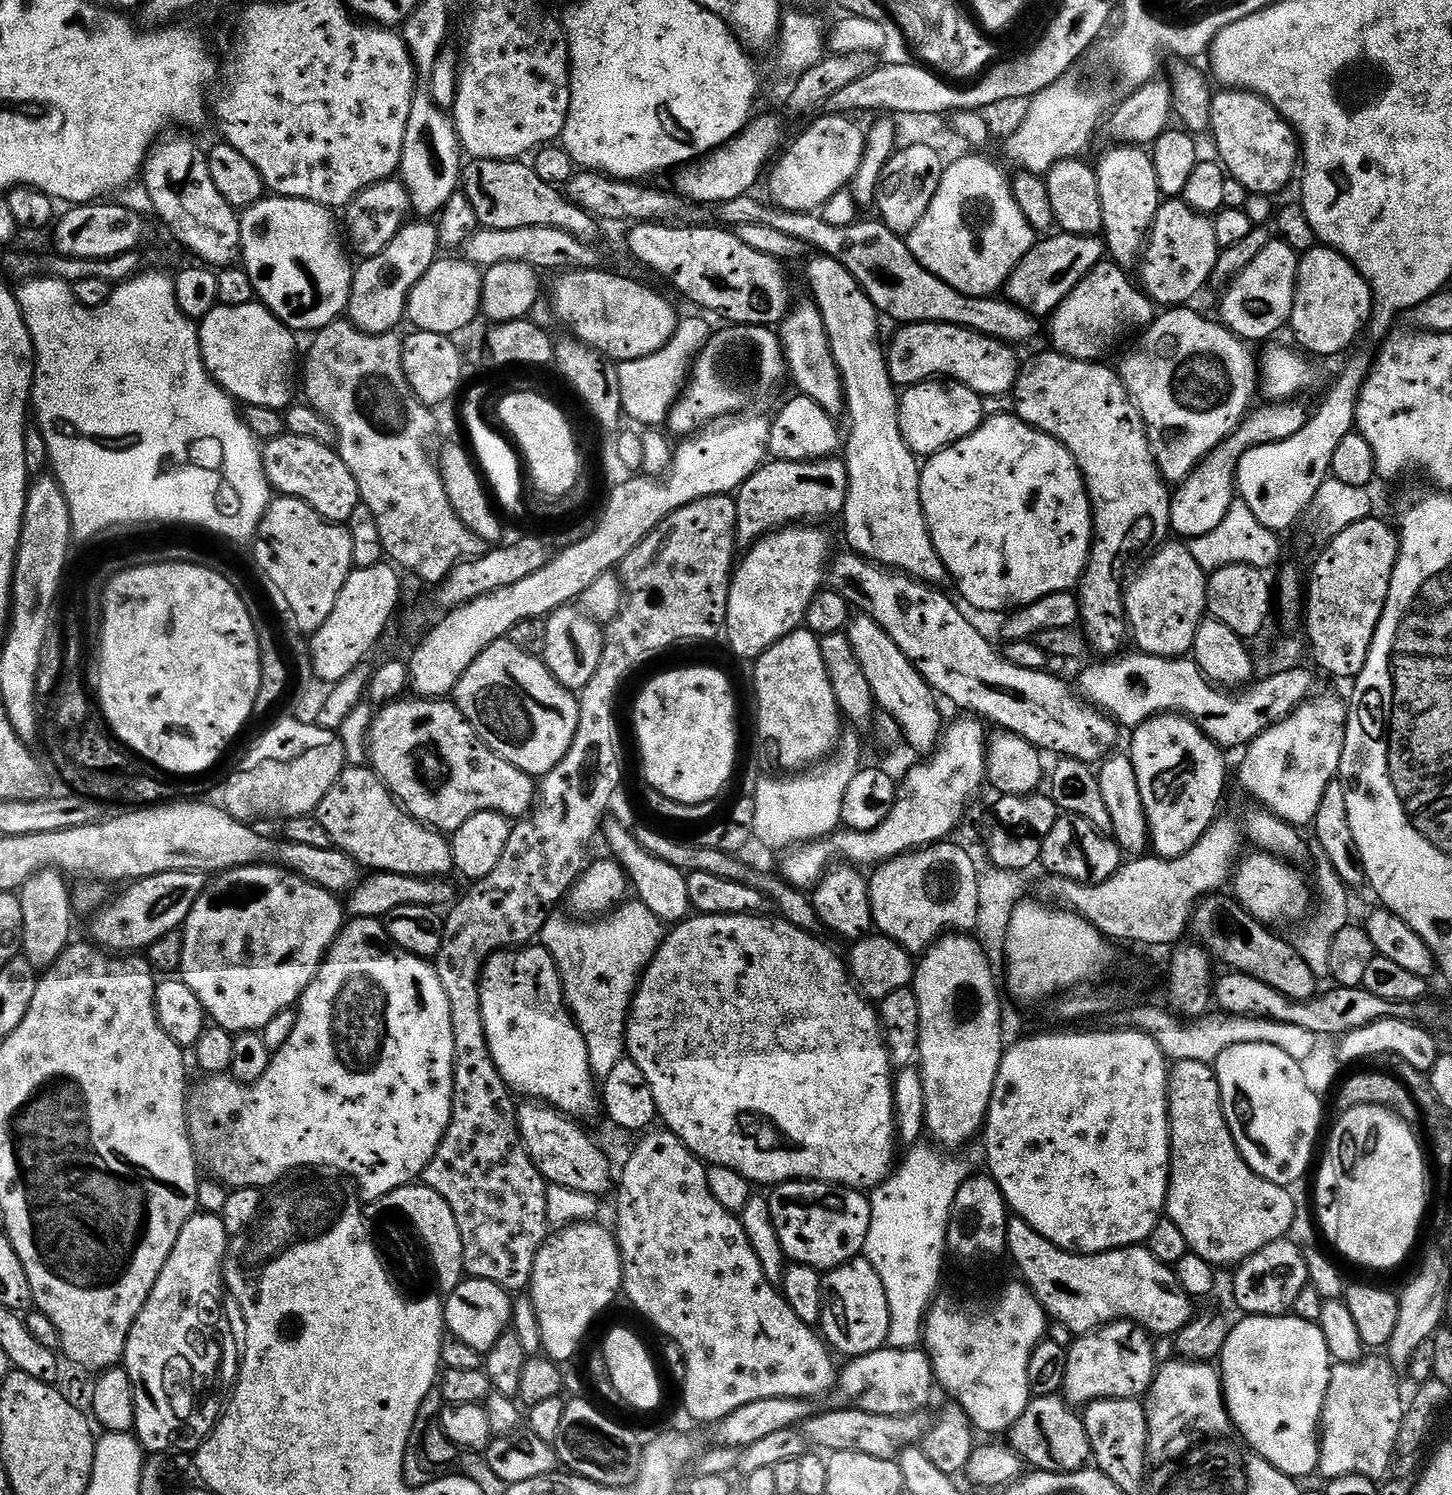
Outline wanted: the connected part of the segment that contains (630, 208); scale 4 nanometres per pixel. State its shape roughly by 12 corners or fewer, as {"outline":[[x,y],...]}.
{"outline":[[594,170],[566,194],[602,222],[696,222],[673,191]]}

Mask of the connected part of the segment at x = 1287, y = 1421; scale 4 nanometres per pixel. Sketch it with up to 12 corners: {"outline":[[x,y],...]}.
{"outline":[[1245,1315],[1218,1357],[1245,1444],[1320,1466],[1333,1359],[1319,1323]]}

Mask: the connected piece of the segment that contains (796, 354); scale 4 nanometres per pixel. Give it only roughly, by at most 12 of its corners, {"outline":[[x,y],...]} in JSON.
{"outline":[[815,301],[779,325],[796,390],[835,420],[847,404]]}

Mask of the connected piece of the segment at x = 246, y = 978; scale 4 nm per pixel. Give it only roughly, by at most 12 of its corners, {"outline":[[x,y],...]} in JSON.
{"outline":[[222,871],[184,920],[208,1019],[260,1032],[344,929],[335,891]]}

